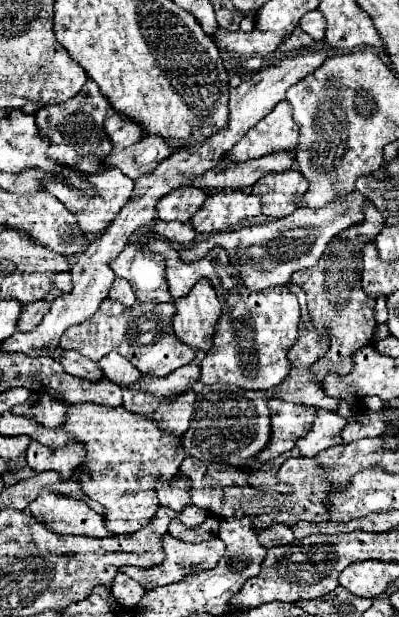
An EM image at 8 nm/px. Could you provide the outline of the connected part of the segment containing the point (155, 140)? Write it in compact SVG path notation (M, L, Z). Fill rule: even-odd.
M143 135L133 147L125 147L125 149L115 147L109 159L103 159L103 161L109 167L121 169L127 177L135 181L141 175L151 173L171 153L173 153L173 147L169 145L167 139L159 135Z

